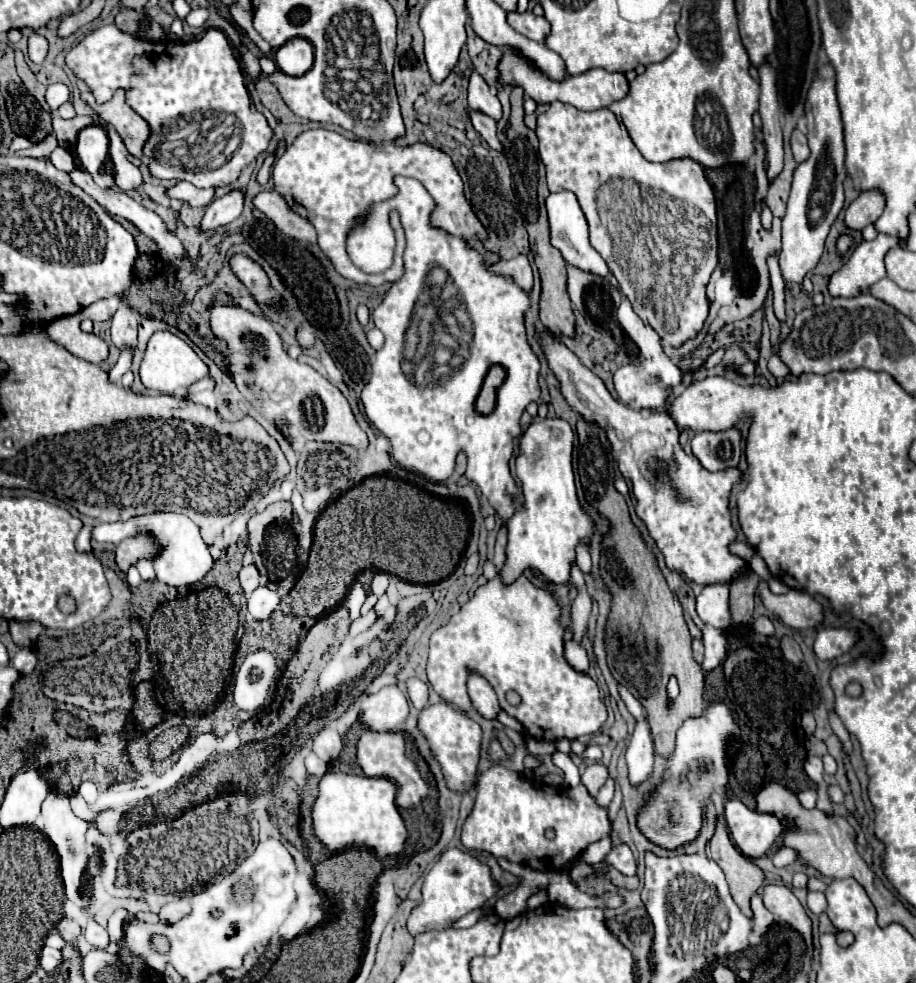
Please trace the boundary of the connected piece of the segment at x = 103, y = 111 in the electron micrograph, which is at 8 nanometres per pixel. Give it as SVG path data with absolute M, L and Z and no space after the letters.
M116 90L114 96L104 104L96 104L94 96L90 92L82 92L80 96L104 120L104 124L112 126L120 134L120 138L122 138L124 146L130 150L130 154L140 158L144 140L148 140L148 124L144 124L144 118L140 118L124 102L124 92Z

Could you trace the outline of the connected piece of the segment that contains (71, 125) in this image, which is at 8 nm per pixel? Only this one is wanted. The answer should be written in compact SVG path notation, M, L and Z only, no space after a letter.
M54 114L54 132L58 138L60 148L72 148L76 144L78 132L86 126L90 126L92 120L88 116L76 116L72 120L62 120L58 114Z

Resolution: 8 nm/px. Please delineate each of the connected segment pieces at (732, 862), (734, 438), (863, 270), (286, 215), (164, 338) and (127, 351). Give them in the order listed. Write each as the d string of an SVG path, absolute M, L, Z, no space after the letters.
M720 822L716 826L712 842L706 848L706 854L724 870L734 902L748 918L752 918L750 898L764 884L764 872L756 864L752 864L740 850L736 850L736 846L728 838L726 828Z
M738 428L726 432L698 432L692 438L692 454L710 472L736 468L742 454Z
M878 236L872 242L862 242L854 250L854 254L850 256L850 260L840 270L836 270L830 276L830 282L828 282L830 296L834 296L834 298L852 298L852 296L858 296L858 294L868 292L872 284L876 284L878 280L882 280L886 276L884 256L886 256L888 248L894 248L894 246L896 246L896 240L892 240L892 236Z
M262 190L260 194L254 196L254 206L264 212L280 232L284 232L286 236L292 236L300 242L310 242L314 244L316 240L316 230L314 226L304 220L302 216L296 216L296 212L292 212L292 208L286 204L286 200L282 198L280 192L276 190Z
M156 332L150 338L142 366L140 366L140 378L146 388L162 392L162 394L174 394L176 390L198 382L206 374L208 374L208 366L182 338L174 336L172 332Z
M124 348L120 350L120 358L118 358L118 364L110 370L110 380L112 382L120 382L120 376L130 370L130 364L132 364L132 354L134 354L134 348Z

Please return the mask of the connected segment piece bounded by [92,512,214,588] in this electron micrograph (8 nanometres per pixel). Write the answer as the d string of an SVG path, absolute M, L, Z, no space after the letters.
M148 514L140 518L132 518L128 522L114 522L114 524L94 524L92 540L96 542L112 542L118 544L126 536L136 536L138 532L150 534L160 544L160 554L154 558L156 576L160 582L176 588L190 588L196 586L214 566L214 560L200 536L198 526L186 514Z

